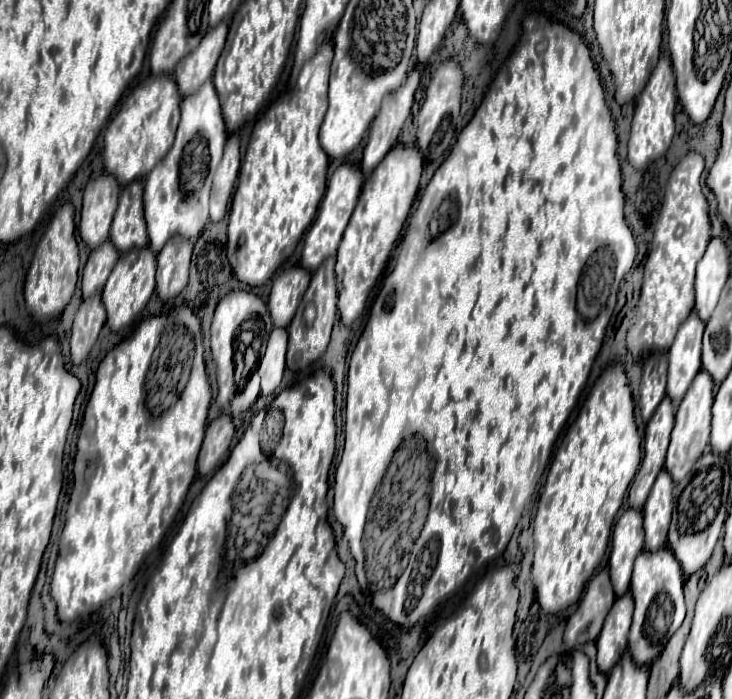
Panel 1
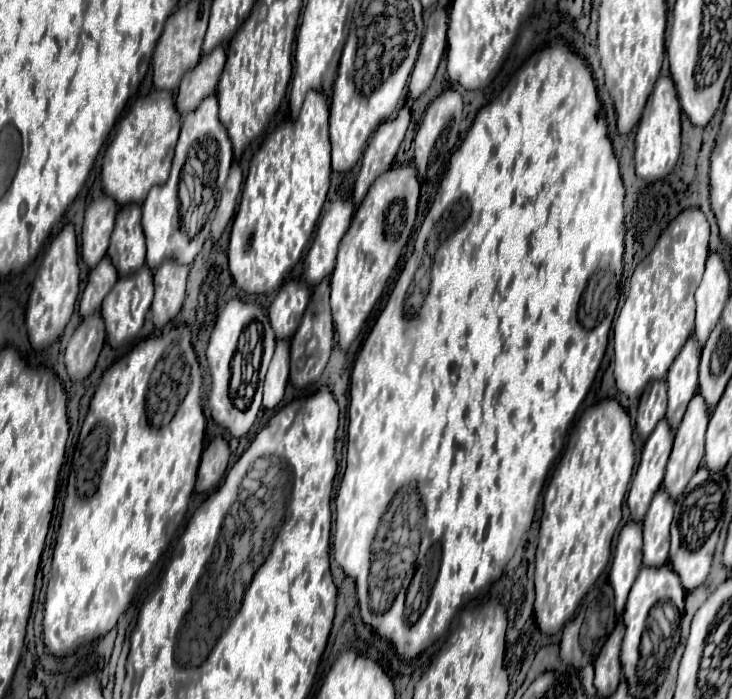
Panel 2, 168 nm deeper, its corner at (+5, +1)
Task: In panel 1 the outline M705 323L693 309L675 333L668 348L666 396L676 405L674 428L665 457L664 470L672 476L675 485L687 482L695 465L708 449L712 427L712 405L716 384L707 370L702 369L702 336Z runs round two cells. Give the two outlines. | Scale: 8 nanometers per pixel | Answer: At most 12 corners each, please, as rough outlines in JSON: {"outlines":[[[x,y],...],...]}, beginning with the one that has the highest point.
{"outlines":[[[693,309],[668,348],[666,396],[681,403],[702,369],[705,323]],[[705,369],[676,407],[664,470],[687,482],[708,449],[716,384]]]}

